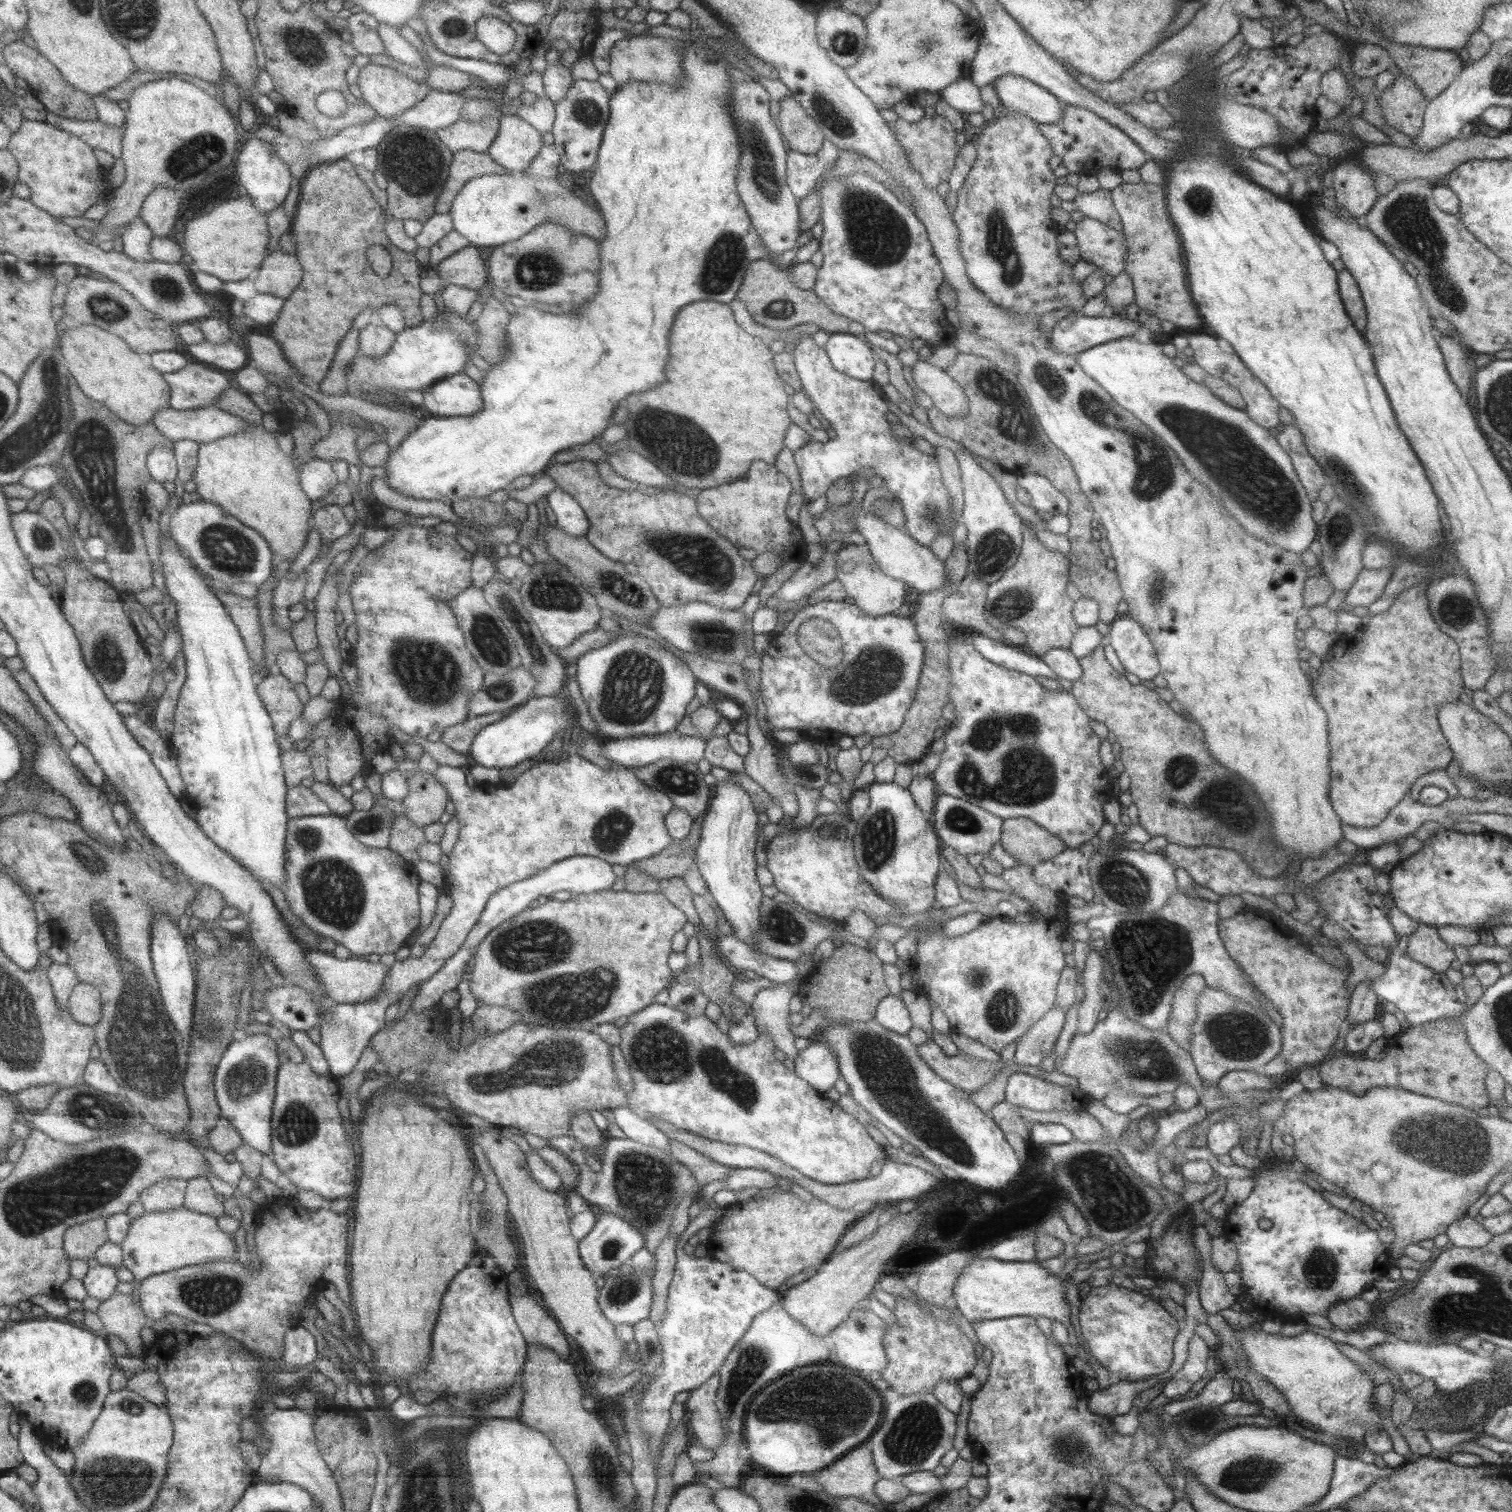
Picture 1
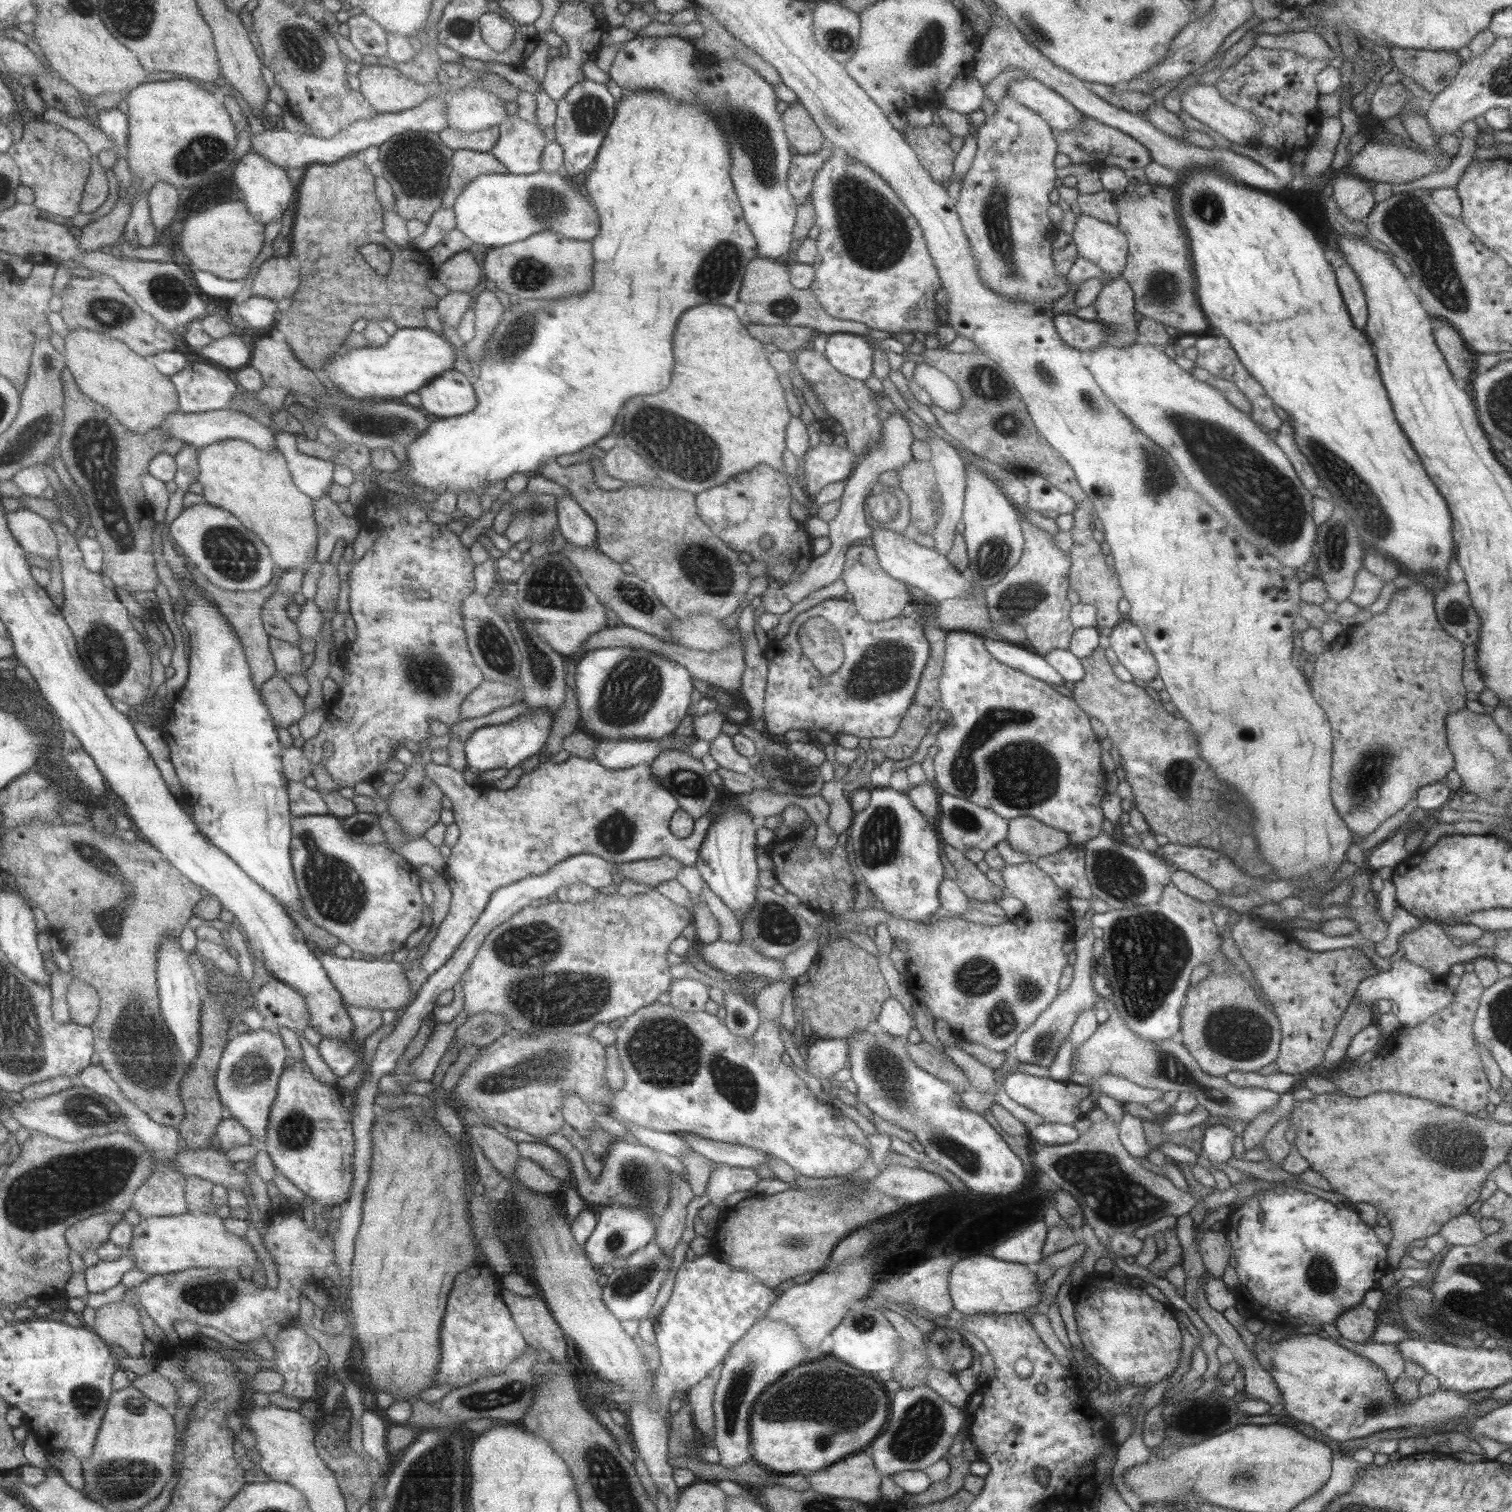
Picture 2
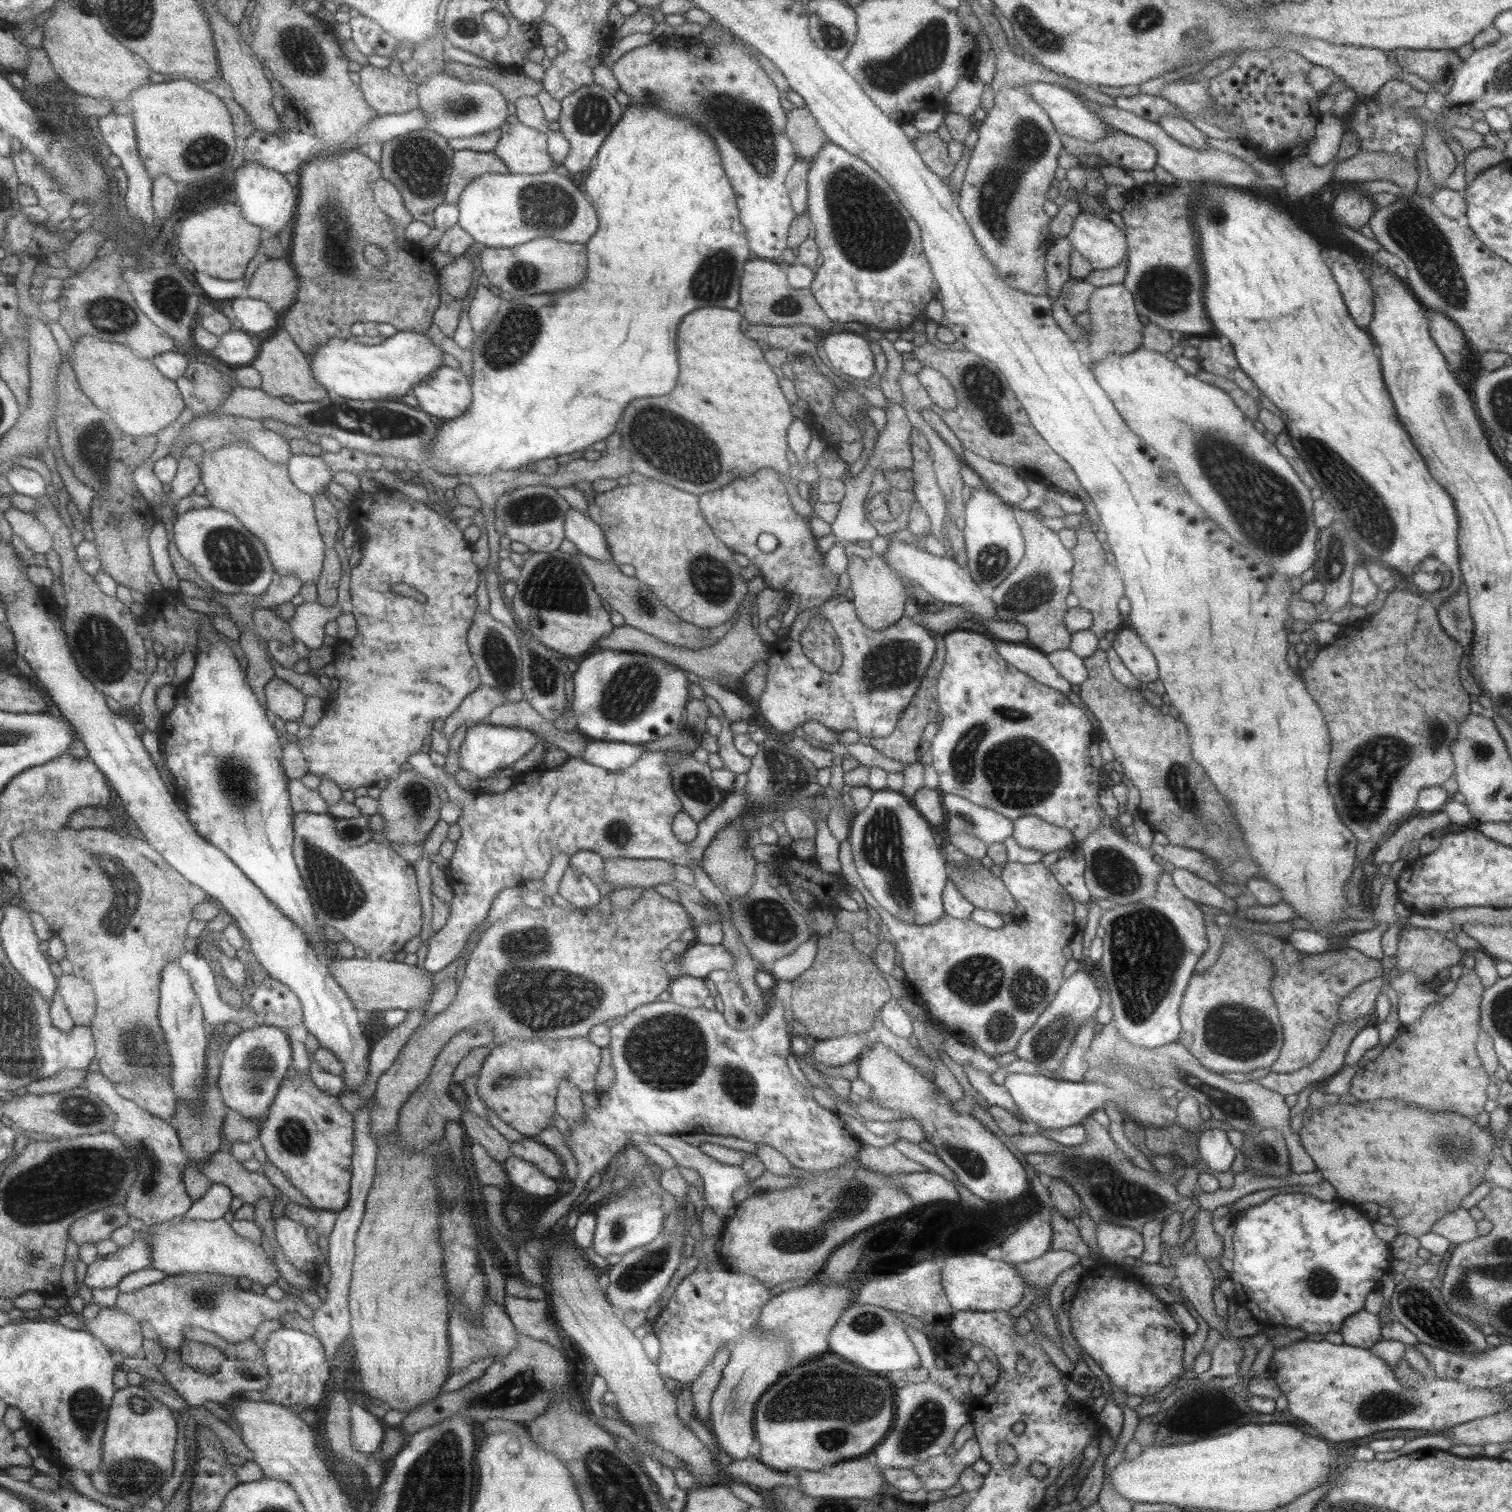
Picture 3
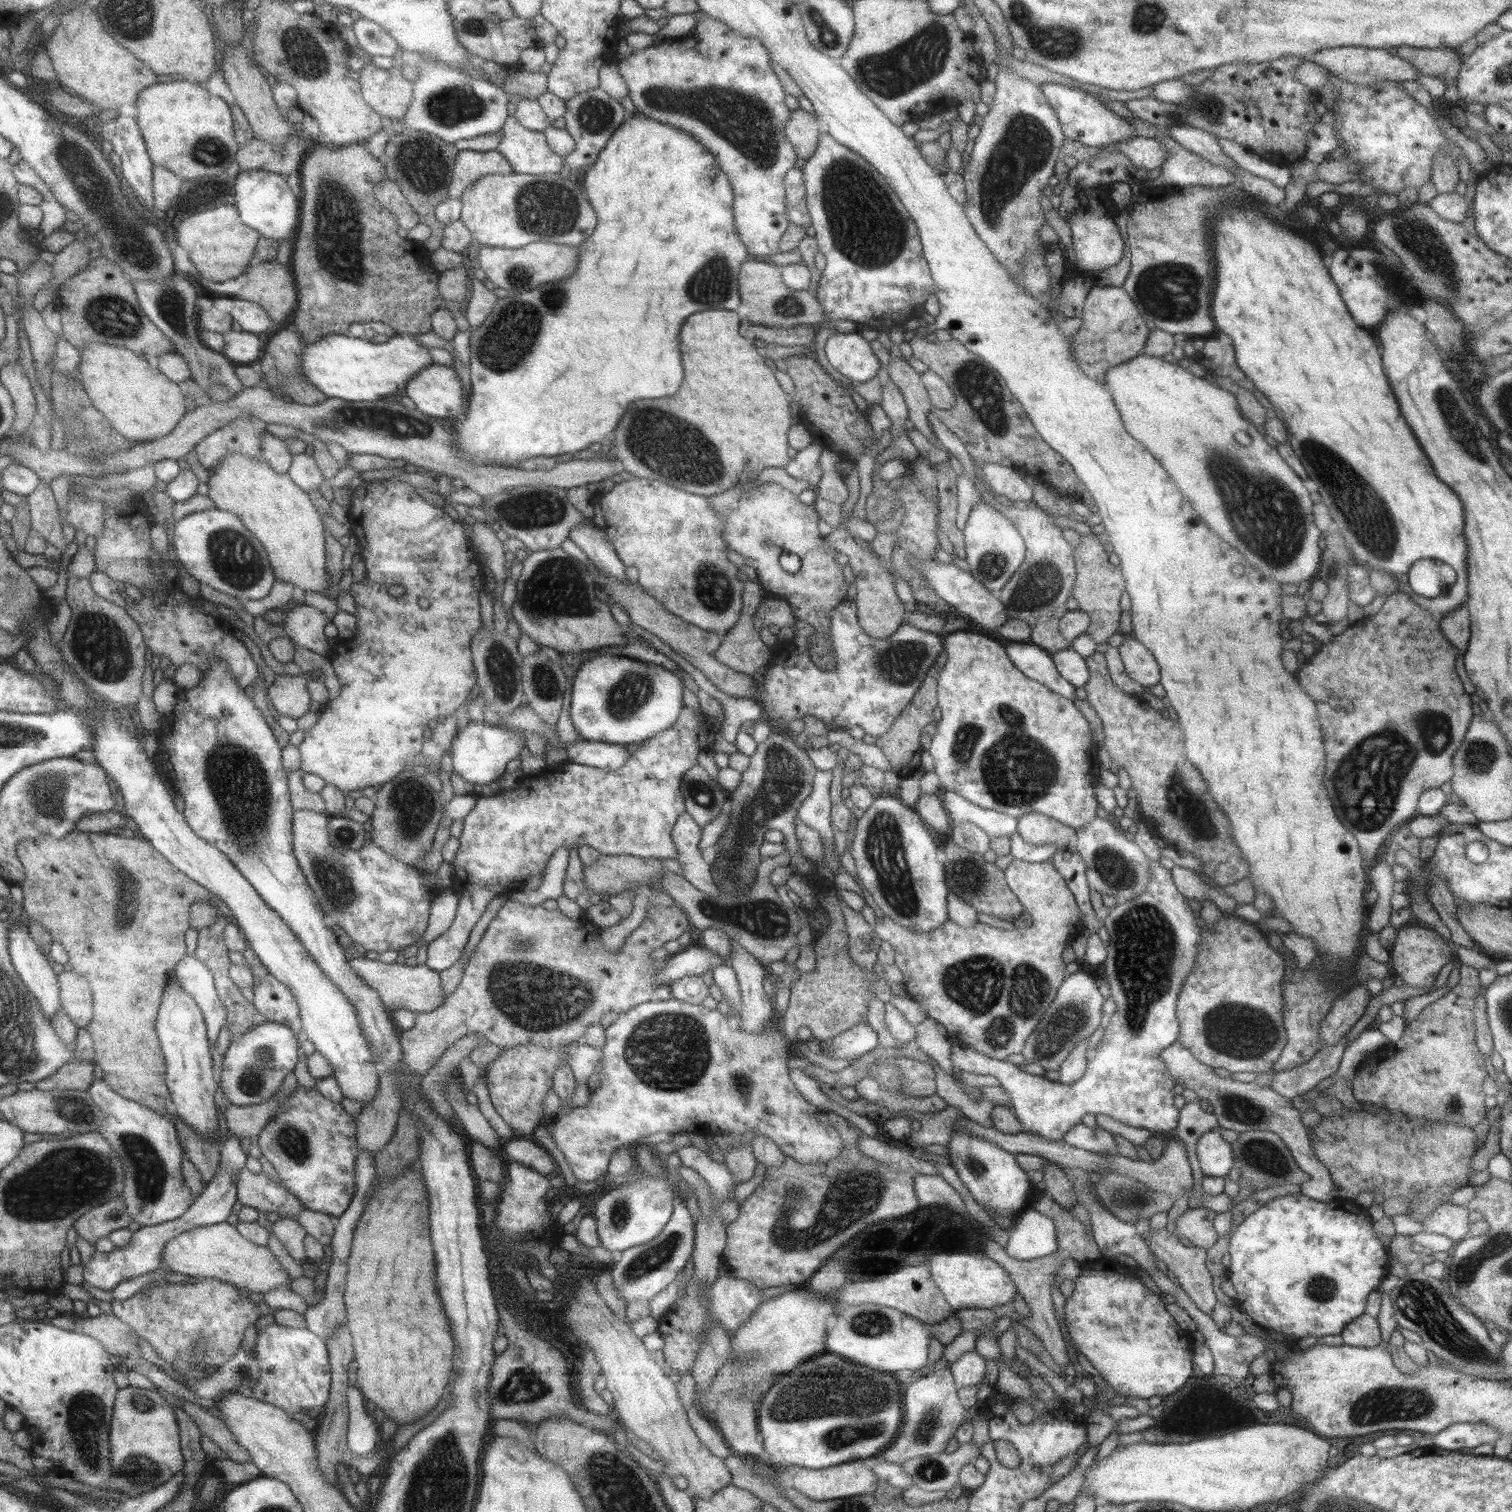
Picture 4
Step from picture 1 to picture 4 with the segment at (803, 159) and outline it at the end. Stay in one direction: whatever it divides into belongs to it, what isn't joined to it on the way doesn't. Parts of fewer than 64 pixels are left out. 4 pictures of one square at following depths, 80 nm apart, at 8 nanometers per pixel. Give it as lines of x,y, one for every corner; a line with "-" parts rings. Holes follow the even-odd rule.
792,167
784,176
785,212
790,223
810,226
805,202
804,178
801,168

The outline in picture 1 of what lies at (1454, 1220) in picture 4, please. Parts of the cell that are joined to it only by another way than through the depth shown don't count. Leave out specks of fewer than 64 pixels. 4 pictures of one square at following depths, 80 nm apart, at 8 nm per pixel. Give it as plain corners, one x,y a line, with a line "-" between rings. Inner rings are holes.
1467,1214
1452,1222
1445,1233
1454,1248
1461,1249
1483,1248
1494,1237

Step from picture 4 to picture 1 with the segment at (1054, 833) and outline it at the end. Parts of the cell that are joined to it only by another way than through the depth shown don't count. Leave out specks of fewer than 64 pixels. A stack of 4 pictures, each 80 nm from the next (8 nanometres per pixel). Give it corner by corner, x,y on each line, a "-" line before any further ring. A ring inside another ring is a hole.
1023,817
1002,819
998,840
1017,865
1031,867
1059,855
1066,847
1058,836
1053,836
1032,820

